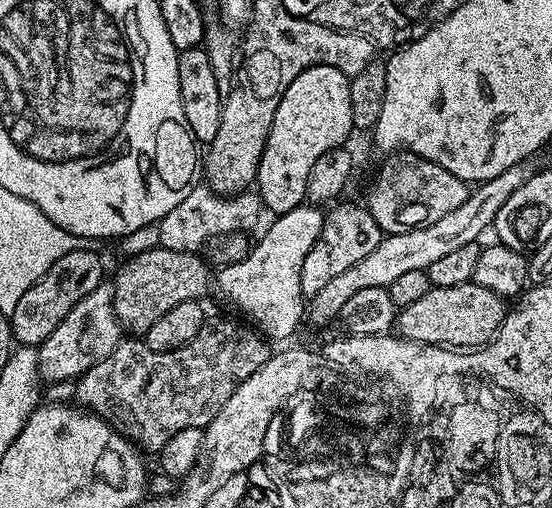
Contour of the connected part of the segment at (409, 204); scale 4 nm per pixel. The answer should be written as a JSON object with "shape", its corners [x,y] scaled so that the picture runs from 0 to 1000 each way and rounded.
{"shape":[[[745,299],[708,305],[692,323],[692,333],[670,362],[670,380],[659,392],[659,406],[681,429],[681,445],[703,465],[723,465],[746,453],[761,453],[797,437],[819,413],[833,413],[851,388],[855,370],[846,356],[826,350],[804,327],[775,319]]]}

